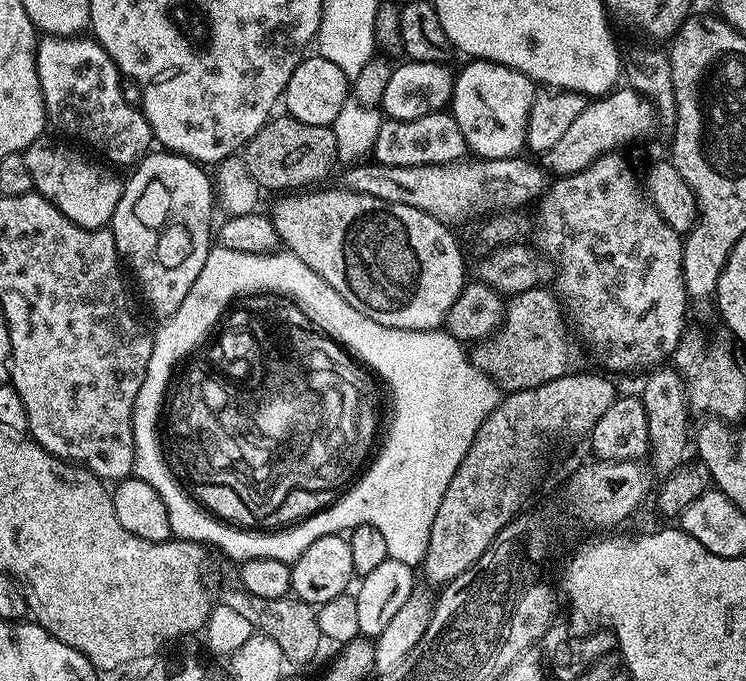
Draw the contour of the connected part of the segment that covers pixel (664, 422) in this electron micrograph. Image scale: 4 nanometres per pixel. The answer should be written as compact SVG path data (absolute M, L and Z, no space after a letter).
M660 366L647 373L648 381L644 384L644 392L639 393L639 398L646 406L646 420L650 426L650 462L657 473L669 474L685 462L689 455L687 452L690 452L690 401L685 377L679 376L672 368L664 367L668 366Z

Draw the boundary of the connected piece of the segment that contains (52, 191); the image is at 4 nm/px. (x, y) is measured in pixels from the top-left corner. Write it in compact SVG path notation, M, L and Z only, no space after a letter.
M37 142L29 146L25 156L32 174L32 187L40 195L52 201L70 222L83 228L102 228L111 221L118 206L124 185L107 167L87 164L76 152L68 148L55 148L52 144Z

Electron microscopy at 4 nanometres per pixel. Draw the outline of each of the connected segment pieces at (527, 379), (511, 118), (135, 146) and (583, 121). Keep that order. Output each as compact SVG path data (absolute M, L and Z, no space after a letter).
M551 287L517 292L511 300L500 330L471 349L472 363L508 394L537 388L546 382L554 382L554 378L585 371L584 352L564 321L565 305Z
M473 59L461 72L457 71L450 111L469 149L485 160L519 157L525 147L530 106L537 91L537 85L526 74L492 60Z
M84 34L74 36L45 35L36 46L36 69L38 82L42 88L44 110L49 121L60 124L66 135L76 132L76 124L80 124L80 140L88 148L93 148L100 156L109 160L107 163L128 164L135 166L148 155L154 144L152 127L144 117L140 108L130 106L126 98L122 98L120 81L122 73L119 66L110 58L110 54L95 38Z
M627 86L617 87L615 90L585 103L582 114L578 114L578 119L569 126L565 136L550 151L543 153L542 164L549 173L557 177L573 176L576 172L581 172L586 166L590 166L600 156L607 156L617 150L624 150L627 144L632 144L635 140L640 140L643 136L648 136L652 132L652 127L658 124L658 113L647 97L635 92L633 88Z

